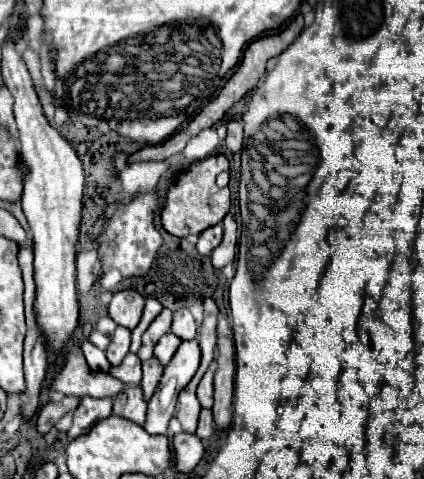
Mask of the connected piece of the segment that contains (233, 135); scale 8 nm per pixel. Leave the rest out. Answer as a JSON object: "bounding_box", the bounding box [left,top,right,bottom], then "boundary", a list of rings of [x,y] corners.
{"bounding_box":[224,119,242,153],"boundary":[[[232,119],[232,121],[228,121],[226,127],[228,127],[228,135],[226,135],[224,143],[232,153],[238,153],[242,149],[242,123],[238,119]]]}

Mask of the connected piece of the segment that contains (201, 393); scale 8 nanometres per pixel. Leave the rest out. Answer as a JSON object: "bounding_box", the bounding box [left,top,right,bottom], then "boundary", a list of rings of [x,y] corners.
{"bounding_box":[196,363,216,409],"boundary":[[[212,363],[208,367],[208,371],[204,373],[204,377],[202,377],[200,385],[198,385],[198,391],[196,391],[196,397],[198,397],[198,401],[200,401],[200,405],[204,409],[212,409],[212,393],[214,393],[212,377],[214,377],[214,371],[216,371],[216,363]]]}

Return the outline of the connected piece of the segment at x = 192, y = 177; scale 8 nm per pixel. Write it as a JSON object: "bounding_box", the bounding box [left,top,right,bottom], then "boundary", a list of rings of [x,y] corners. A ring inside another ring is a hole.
{"bounding_box":[160,155,230,255],"boundary":[[[212,155],[202,161],[192,163],[184,173],[178,175],[176,183],[168,187],[166,203],[160,211],[162,227],[174,235],[174,237],[186,237],[190,233],[198,235],[196,249],[200,255],[210,255],[216,245],[220,245],[222,237],[222,225],[216,225],[224,219],[224,215],[230,211],[230,191],[220,189],[216,185],[217,175],[229,171],[229,161],[224,155]],[[212,225],[212,227],[210,227]],[[208,227],[208,229],[206,229]]]}

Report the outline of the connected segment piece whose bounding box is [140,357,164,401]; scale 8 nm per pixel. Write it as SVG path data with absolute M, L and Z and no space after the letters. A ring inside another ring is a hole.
M154 357L148 359L146 363L142 363L142 383L140 383L140 387L142 387L142 393L144 393L146 401L156 391L156 381L160 381L160 373L162 371L164 371L164 367Z

